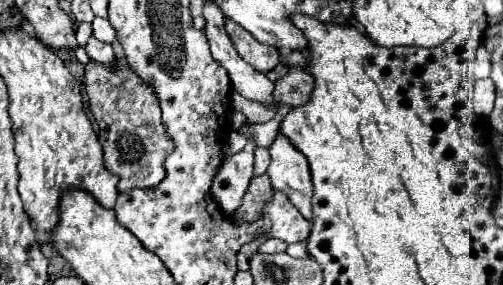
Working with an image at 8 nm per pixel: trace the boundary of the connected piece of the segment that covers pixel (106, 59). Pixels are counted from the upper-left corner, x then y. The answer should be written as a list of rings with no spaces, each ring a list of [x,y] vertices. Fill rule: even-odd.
[[[95,36],[89,38],[87,46],[85,46],[87,54],[91,60],[97,60],[97,62],[103,62],[103,64],[111,64],[115,60],[115,54],[113,54],[113,48],[111,44],[105,44],[105,42],[99,42],[95,40]]]

